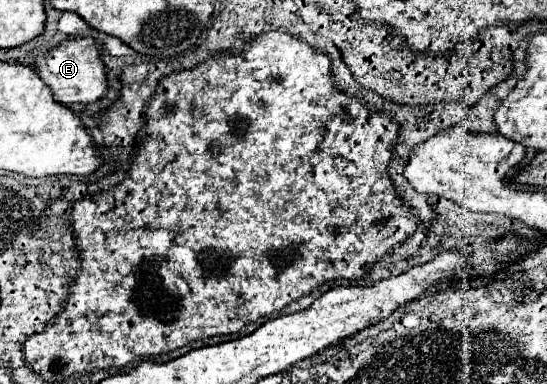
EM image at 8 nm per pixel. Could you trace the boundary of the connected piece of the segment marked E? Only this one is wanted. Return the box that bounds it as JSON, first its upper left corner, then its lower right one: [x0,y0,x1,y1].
[36,38,108,104]

